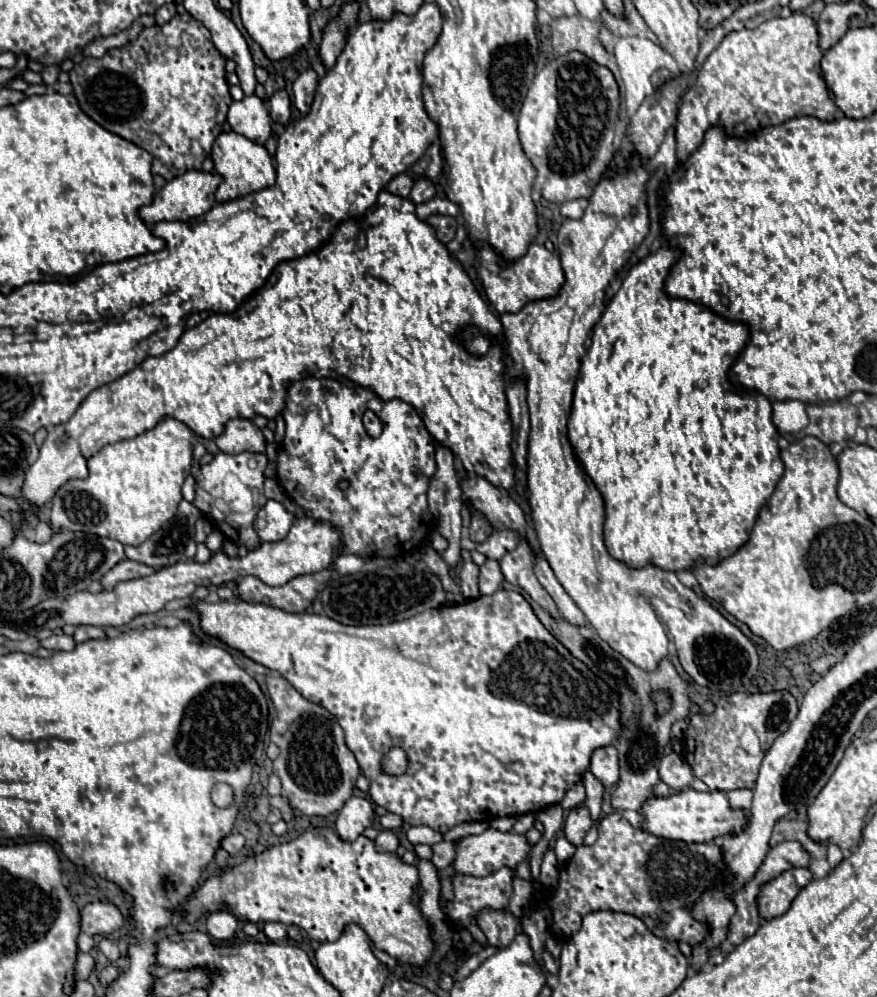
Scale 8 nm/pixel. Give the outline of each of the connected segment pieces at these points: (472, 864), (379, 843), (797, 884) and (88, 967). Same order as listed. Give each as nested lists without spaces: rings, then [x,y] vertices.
[[[487,828],[479,836],[465,836],[457,842],[457,846],[455,846],[457,856],[453,860],[453,868],[461,874],[467,874],[467,876],[489,876],[491,872],[497,872],[501,866],[507,866],[507,868],[515,870],[517,864],[521,864],[523,860],[529,858],[531,848],[533,846],[527,842],[525,834],[499,832],[499,830]]]
[[[381,830],[379,836],[375,838],[375,848],[377,848],[379,852],[395,852],[397,846],[399,846],[399,840],[397,840],[397,836],[395,836],[393,832],[389,832],[389,830]]]
[[[793,868],[777,878],[765,882],[757,896],[759,916],[763,920],[771,920],[775,916],[781,916],[791,906],[797,892],[811,880],[811,872],[807,868]]]
[[[79,954],[77,956],[77,962],[75,962],[75,978],[77,980],[87,980],[89,978],[89,974],[91,974],[91,970],[93,970],[93,958],[91,958],[91,954]]]

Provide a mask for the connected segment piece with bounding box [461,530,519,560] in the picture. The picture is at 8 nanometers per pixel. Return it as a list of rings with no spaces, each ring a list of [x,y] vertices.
[[[501,530],[501,532],[493,532],[485,542],[481,544],[472,542],[468,537],[461,538],[461,548],[473,551],[479,550],[481,554],[485,554],[491,560],[501,560],[503,554],[507,554],[509,550],[513,550],[517,546],[517,534],[511,530]]]

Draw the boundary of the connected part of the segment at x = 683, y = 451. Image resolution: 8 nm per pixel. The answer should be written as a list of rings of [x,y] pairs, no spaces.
[[[661,246],[653,254],[645,256],[635,268],[629,270],[627,278],[623,280],[621,288],[615,292],[611,302],[607,304],[601,320],[593,326],[591,346],[587,348],[585,356],[581,358],[579,380],[575,386],[573,410],[569,416],[569,440],[571,446],[585,468],[585,472],[595,482],[597,490],[603,494],[605,500],[605,546],[609,554],[633,568],[641,568],[645,564],[655,564],[663,570],[689,570],[695,560],[705,560],[709,564],[719,562],[721,558],[731,556],[743,542],[749,540],[749,534],[755,526],[759,510],[765,506],[767,498],[773,494],[775,484],[783,476],[783,462],[779,458],[779,432],[773,424],[773,406],[763,394],[733,394],[733,384],[729,382],[729,370],[737,356],[745,350],[749,340],[749,328],[743,322],[731,322],[715,314],[703,304],[681,300],[667,296],[665,280],[669,276],[671,266],[677,264],[681,256],[679,248]]]

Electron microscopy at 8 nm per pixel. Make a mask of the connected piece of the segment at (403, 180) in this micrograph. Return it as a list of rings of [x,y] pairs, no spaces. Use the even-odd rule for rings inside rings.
[[[399,174],[399,176],[395,176],[395,178],[387,184],[385,190],[387,190],[389,194],[407,198],[407,196],[409,196],[409,190],[411,190],[411,184],[413,184],[413,180],[411,180],[409,174]]]

